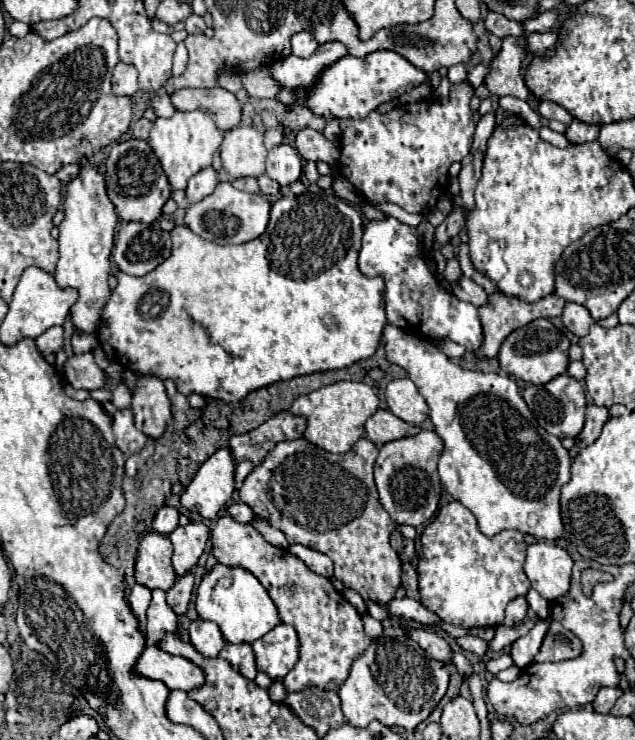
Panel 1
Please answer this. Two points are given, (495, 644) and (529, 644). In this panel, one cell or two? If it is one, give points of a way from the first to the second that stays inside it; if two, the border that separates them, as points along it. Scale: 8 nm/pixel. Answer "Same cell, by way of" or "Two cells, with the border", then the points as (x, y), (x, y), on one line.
Two cells, with the border (509, 650), (510, 645), (515, 640), (529, 633), (529, 630), (538, 622), (538, 619)

